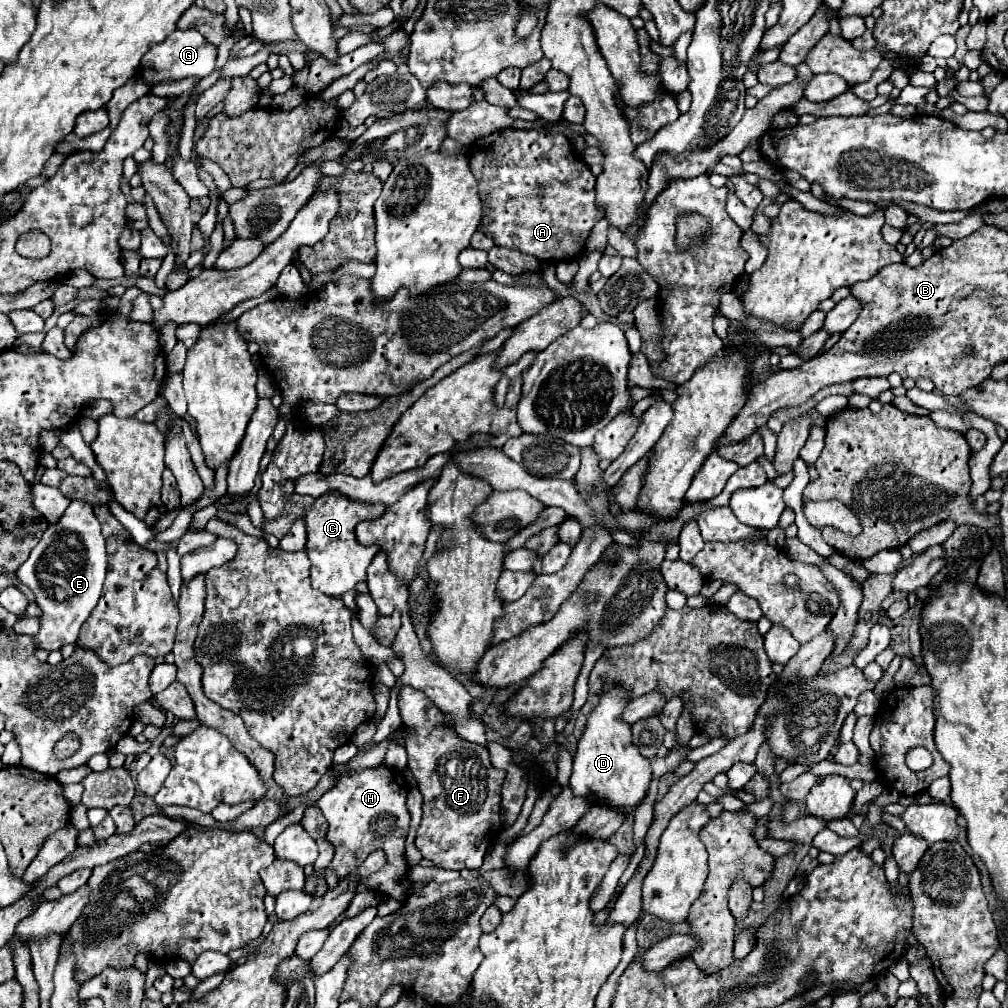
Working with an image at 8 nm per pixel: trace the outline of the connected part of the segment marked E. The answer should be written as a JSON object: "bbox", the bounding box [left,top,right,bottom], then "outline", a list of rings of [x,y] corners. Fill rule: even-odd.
{"bbox":[17,500,107,652],"outline":[[[73,500],[65,516],[45,530],[45,536],[41,538],[37,548],[33,548],[27,562],[17,570],[19,580],[35,592],[37,604],[43,610],[41,630],[35,636],[35,648],[51,652],[59,650],[65,644],[77,642],[81,624],[89,618],[101,596],[105,572],[107,554],[101,524],[89,504]]]}

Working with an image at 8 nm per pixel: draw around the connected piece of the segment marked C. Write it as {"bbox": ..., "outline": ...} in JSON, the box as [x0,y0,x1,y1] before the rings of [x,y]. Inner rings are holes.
{"bbox":[305,492,387,596],"outline":[[[327,492],[313,502],[305,520],[307,520],[307,552],[311,560],[311,584],[315,590],[327,596],[341,596],[343,592],[353,590],[357,582],[365,580],[365,570],[381,548],[359,544],[355,538],[355,526],[361,520],[381,516],[385,508],[387,508],[385,504],[353,502],[337,492]]]}

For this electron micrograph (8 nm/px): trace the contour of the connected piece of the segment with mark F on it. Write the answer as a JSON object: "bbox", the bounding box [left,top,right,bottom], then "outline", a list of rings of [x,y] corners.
{"bbox":[399,686,505,870],"outline":[[[403,686],[399,692],[399,712],[405,726],[409,770],[423,794],[423,820],[415,846],[437,868],[479,870],[495,836],[505,770],[497,770],[491,764],[487,748],[469,744],[453,728],[447,728],[443,712],[425,692]]]}

